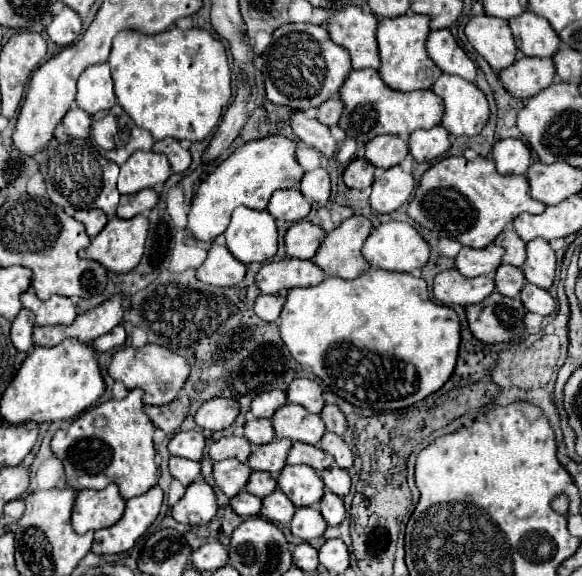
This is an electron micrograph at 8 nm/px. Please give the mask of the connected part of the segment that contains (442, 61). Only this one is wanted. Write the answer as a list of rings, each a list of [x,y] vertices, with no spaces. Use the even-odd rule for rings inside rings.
[[[430,30],[426,38],[426,52],[442,72],[456,74],[462,76],[464,80],[474,82],[476,64],[456,44],[450,30]]]

